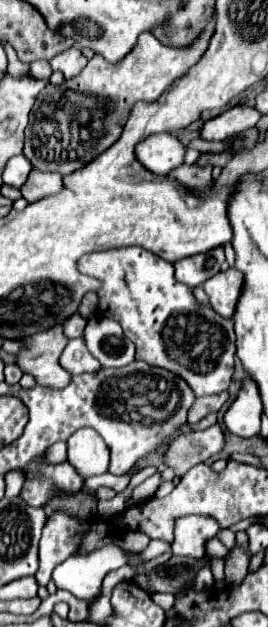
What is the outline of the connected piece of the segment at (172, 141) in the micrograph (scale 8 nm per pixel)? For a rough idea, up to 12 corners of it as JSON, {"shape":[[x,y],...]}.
{"shape":[[171,133],[135,147],[143,167],[167,175],[183,165],[185,147]]}

